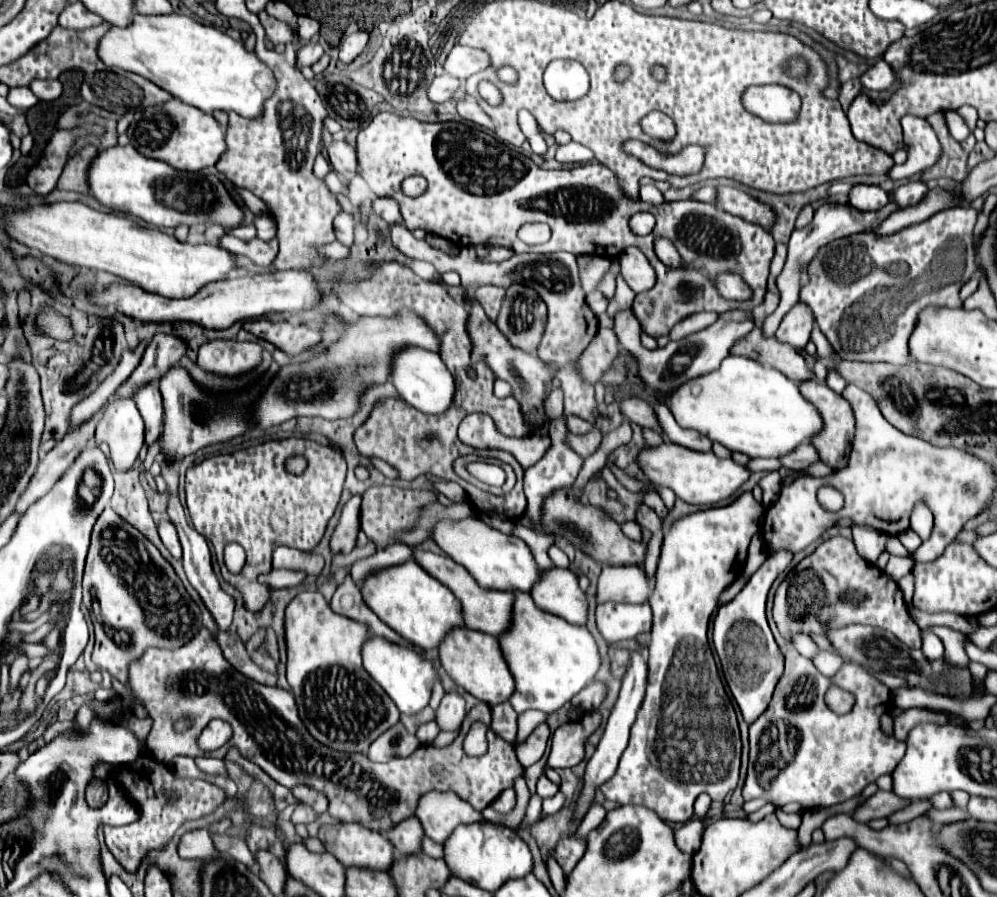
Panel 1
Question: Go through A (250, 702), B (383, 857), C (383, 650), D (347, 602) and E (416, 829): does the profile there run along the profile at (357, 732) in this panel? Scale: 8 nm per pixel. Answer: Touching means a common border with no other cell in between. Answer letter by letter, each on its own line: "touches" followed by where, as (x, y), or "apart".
A: touches (312, 734)
B: apart
C: touches (374, 679)
D: touches (348, 617)
E: apart

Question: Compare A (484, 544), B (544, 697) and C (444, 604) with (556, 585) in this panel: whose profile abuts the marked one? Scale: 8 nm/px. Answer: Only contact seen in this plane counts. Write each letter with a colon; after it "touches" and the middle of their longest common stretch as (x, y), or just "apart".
A: touches (538, 583)
B: touches (554, 614)
C: apart

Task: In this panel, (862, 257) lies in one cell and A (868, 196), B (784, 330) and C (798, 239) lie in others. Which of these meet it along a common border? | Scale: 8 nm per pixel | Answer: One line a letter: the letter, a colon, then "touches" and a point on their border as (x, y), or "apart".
A: apart
B: touches (810, 310)
C: touches (819, 248)

